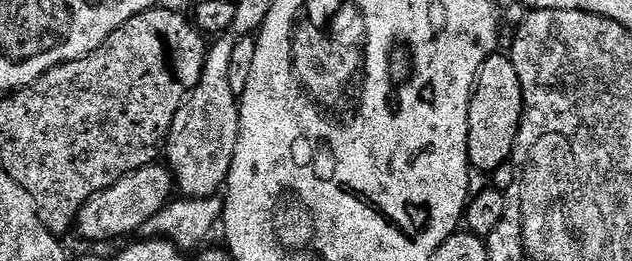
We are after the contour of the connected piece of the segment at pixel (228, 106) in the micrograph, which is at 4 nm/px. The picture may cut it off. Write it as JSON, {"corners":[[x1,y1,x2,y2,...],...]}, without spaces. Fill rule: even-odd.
{"corners":[[218,37,209,44,202,80,178,111,166,138,165,162,174,173,177,190,186,197,217,196,232,169,242,116,239,96,234,95,232,85,228,85,228,64,232,61,233,48,234,39,230,37]]}

